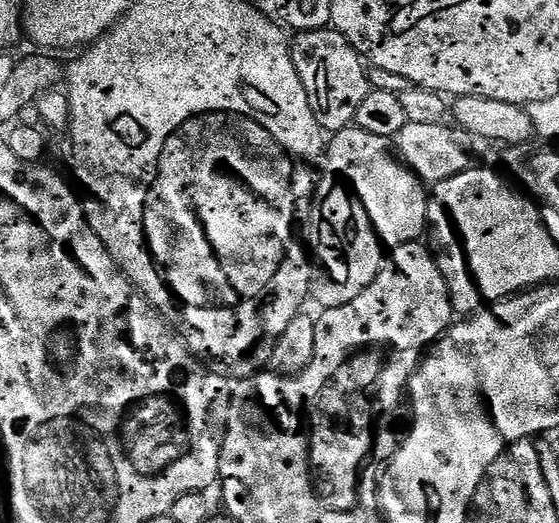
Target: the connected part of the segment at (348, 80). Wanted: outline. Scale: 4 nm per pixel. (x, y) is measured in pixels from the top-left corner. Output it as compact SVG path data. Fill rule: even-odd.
M335 28L297 33L291 39L290 45L294 68L298 68L298 76L306 88L306 96L318 124L326 132L349 129L355 123L358 108L362 108L362 100L366 100L370 89L370 70L360 51L355 50L346 40L346 36L339 34Z

